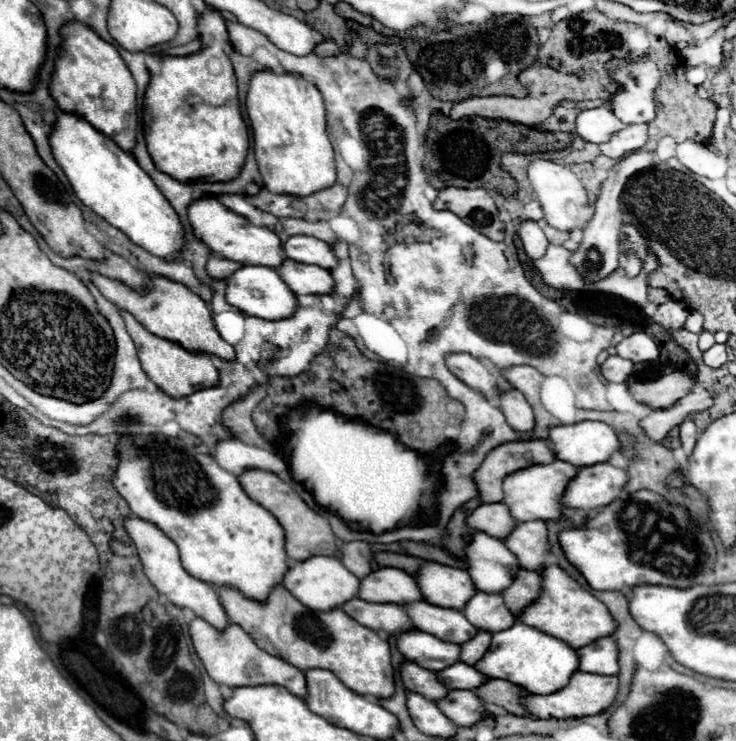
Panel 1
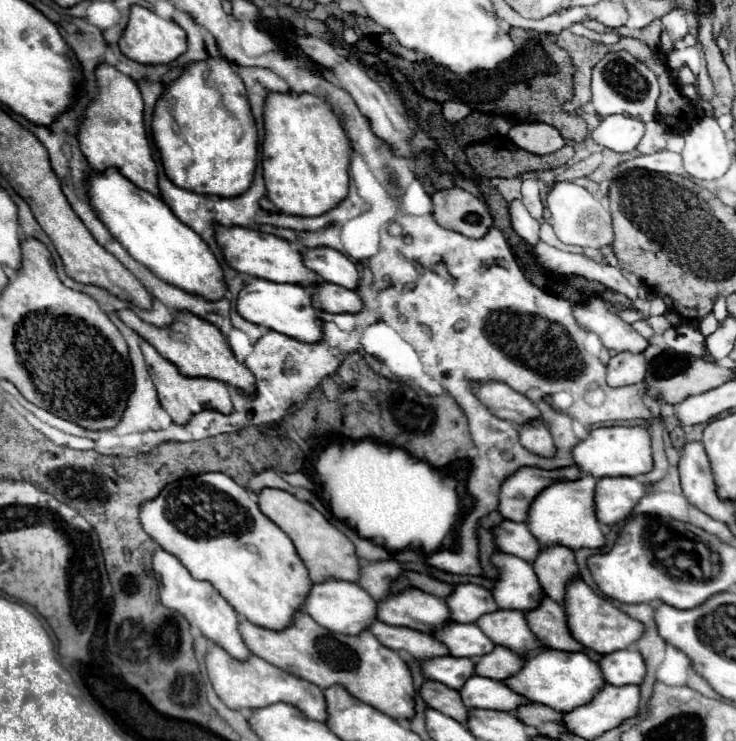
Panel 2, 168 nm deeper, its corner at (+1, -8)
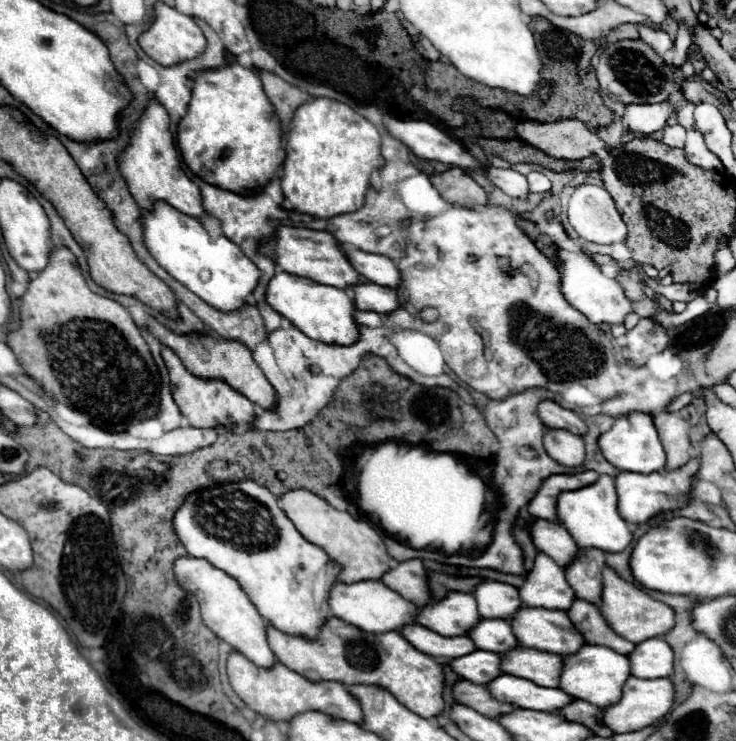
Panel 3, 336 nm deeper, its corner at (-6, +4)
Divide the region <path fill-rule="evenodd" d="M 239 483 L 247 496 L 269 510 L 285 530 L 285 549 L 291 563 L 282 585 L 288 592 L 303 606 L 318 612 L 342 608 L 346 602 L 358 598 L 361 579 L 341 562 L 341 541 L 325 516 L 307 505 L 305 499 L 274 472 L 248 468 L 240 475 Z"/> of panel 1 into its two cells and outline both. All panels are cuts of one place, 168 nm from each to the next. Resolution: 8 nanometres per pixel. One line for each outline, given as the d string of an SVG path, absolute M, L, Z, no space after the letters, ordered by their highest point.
M248 468L240 475L239 483L247 496L269 510L285 530L285 549L291 562L304 562L312 556L340 558L342 555L341 541L336 538L329 520L318 514L313 506L307 505L305 499L284 482L280 475L268 470Z
M312 556L304 562L292 561L282 583L303 606L318 612L342 608L346 602L358 598L360 584L361 579L347 570L340 558L333 556Z

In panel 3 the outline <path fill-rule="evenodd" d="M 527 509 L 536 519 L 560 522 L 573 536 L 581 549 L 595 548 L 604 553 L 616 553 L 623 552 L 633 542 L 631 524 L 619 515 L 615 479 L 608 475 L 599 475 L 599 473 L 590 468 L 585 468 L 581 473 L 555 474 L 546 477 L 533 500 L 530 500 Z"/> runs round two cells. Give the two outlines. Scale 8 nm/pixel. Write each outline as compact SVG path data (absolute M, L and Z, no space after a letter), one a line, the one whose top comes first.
M585 468L581 473L555 474L546 477L527 509L536 519L559 522L557 502L562 492L585 488L598 480L599 473Z
M599 475L598 480L585 488L562 492L557 502L557 516L581 549L595 548L604 553L623 552L633 542L632 526L626 522L618 509L615 479Z

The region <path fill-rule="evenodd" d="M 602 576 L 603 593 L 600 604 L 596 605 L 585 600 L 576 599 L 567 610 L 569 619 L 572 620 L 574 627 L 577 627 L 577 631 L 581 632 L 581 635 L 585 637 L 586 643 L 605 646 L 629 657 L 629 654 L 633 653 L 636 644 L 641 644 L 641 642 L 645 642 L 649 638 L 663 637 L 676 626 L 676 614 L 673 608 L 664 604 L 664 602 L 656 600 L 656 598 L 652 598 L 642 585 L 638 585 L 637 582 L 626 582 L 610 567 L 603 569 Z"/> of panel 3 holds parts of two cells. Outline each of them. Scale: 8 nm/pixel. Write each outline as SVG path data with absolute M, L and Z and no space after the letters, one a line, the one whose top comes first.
M613 568L603 569L603 593L598 604L601 613L619 636L633 644L641 644L649 638L663 637L676 626L676 614L671 606L652 598L648 591L634 582L626 582Z
M576 599L573 605L570 605L567 614L574 627L577 627L577 631L585 637L586 643L611 648L611 650L627 657L633 653L636 644L619 636L611 628L598 605Z

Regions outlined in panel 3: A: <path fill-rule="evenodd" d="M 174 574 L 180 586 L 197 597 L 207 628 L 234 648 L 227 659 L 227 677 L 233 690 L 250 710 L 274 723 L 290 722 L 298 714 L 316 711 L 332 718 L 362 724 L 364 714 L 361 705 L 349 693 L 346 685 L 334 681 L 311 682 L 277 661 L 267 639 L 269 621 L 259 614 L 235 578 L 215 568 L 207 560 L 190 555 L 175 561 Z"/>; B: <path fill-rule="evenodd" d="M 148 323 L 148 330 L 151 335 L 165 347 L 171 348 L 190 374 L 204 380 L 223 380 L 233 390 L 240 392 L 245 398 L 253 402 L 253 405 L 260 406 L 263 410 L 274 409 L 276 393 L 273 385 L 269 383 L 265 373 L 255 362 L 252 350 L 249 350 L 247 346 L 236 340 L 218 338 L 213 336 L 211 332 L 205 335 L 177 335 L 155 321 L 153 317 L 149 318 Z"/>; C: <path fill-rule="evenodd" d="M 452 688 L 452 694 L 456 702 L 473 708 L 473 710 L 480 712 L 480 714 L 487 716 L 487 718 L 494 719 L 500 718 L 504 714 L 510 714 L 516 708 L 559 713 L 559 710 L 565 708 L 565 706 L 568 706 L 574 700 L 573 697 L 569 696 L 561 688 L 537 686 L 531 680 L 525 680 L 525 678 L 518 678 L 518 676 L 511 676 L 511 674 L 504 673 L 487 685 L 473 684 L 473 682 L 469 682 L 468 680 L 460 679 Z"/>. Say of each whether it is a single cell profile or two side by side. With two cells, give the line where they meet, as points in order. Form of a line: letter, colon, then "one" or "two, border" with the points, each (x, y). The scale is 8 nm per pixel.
A: two, border (234, 651), (239, 651), (260, 667), (270, 668), (277, 662)
B: one
C: two, border (486, 685), (485, 687), (495, 698), (512, 703), (516, 707)

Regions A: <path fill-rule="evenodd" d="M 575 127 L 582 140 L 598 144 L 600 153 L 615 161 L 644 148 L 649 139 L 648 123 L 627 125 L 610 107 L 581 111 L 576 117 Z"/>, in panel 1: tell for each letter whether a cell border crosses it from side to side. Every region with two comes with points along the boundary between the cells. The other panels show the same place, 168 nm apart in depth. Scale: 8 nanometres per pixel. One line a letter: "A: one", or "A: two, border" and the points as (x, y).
A: two, border (628, 127), (617, 131), (599, 145)

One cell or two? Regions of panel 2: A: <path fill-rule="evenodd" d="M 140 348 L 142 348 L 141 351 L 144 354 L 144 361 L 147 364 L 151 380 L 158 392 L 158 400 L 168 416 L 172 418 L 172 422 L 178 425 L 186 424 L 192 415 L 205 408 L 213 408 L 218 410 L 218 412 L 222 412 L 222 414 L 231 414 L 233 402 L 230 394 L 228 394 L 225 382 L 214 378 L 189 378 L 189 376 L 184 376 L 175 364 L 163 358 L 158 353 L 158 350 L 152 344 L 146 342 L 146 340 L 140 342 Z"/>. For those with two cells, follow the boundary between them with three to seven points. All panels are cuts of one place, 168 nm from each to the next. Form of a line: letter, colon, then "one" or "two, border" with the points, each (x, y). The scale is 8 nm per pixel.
A: one

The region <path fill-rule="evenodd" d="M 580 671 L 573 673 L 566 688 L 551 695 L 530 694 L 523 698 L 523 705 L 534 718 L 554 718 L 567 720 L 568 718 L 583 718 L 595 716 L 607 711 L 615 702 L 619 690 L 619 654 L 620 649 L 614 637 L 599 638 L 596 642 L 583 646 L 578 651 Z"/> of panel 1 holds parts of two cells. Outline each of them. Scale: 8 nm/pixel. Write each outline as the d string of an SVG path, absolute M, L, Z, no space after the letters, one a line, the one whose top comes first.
M614 637L599 638L578 651L580 671L604 676L618 675L620 649Z
M578 671L573 673L573 676L569 679L569 683L563 690L545 696L530 694L526 698L523 698L522 703L534 718L559 718L559 720L583 718L583 716L595 716L601 714L601 712L605 712L605 710L607 711L611 707L611 704L615 702L618 690L618 675L604 676L602 674Z

